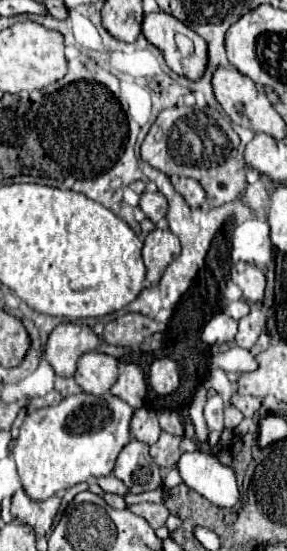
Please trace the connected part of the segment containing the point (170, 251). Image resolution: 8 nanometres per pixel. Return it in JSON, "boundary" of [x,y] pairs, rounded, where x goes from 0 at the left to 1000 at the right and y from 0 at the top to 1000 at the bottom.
{"boundary":[[[526,417],[498,436],[498,475],[512,486],[512,508],[540,515],[561,505],[568,490],[624,465],[624,457],[631,443],[596,425],[596,417]]]}

